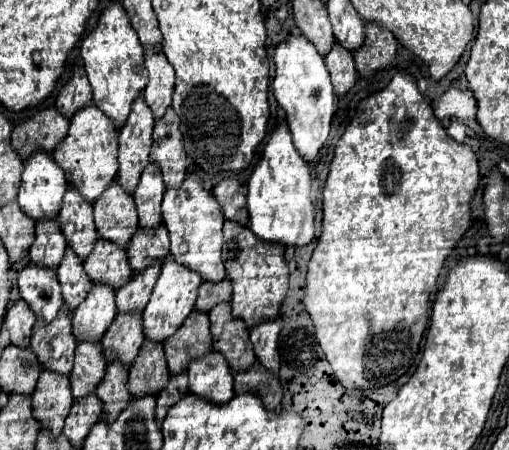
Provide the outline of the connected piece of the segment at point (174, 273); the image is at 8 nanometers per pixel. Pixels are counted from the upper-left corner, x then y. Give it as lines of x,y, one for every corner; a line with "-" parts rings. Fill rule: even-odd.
172,258
164,260
162,272
156,280
150,302
148,302
148,306
142,314
144,316
144,334
146,334
146,338
150,338
152,342
164,342
166,338
170,338
182,326
186,316
194,310
200,282
202,282
202,278
198,278
198,274
194,274
194,270
186,270
186,266
180,266

